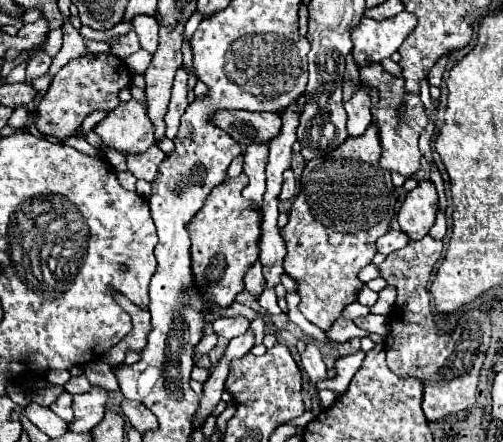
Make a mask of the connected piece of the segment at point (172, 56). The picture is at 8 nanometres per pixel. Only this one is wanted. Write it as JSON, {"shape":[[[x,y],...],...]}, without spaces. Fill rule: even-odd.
{"shape":[[[177,24],[173,28],[161,26],[159,30],[159,48],[153,54],[151,66],[145,72],[145,96],[149,106],[149,118],[155,124],[155,138],[165,136],[165,122],[163,116],[169,106],[171,98],[171,86],[175,72],[179,70],[183,56],[181,56],[181,44],[183,44],[183,26]]]}

